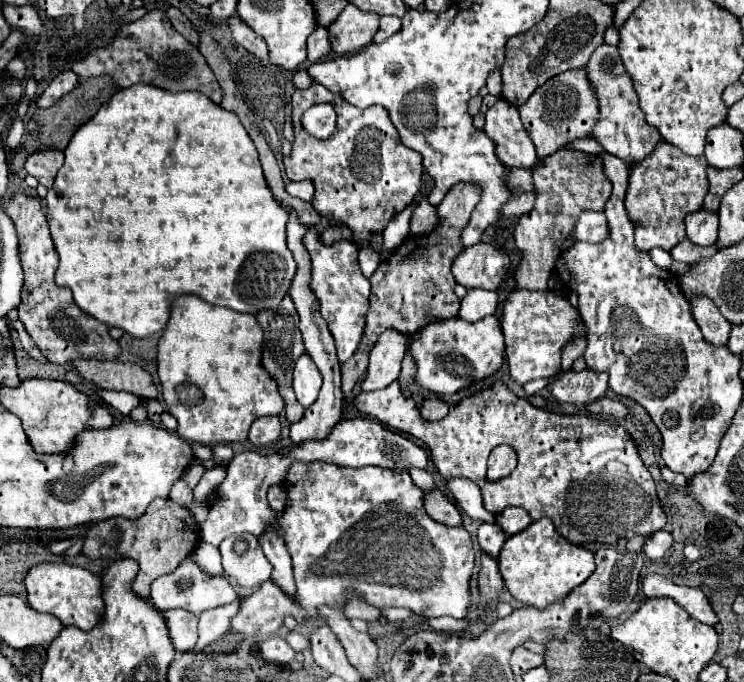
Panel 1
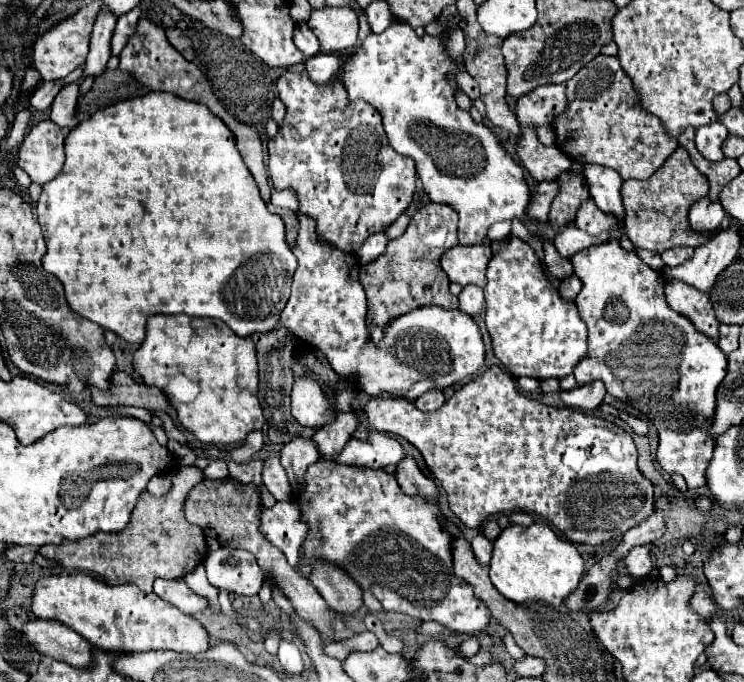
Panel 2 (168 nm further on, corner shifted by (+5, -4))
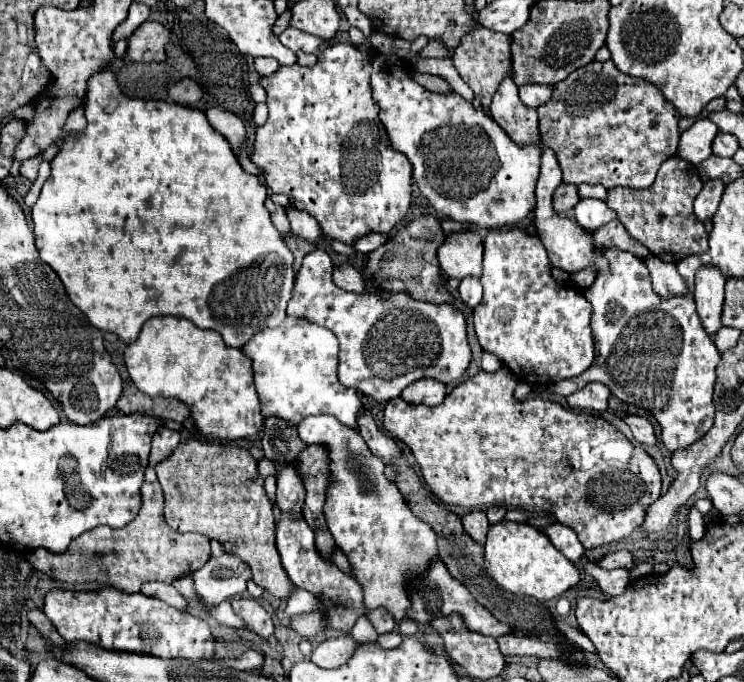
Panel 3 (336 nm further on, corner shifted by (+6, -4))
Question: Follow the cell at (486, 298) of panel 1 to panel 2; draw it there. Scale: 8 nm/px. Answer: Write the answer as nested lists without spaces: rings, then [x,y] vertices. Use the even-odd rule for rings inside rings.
[[[465,285],[463,291],[459,293],[459,309],[471,317],[483,313],[485,309],[485,297],[483,297],[483,289],[475,287],[475,285]]]

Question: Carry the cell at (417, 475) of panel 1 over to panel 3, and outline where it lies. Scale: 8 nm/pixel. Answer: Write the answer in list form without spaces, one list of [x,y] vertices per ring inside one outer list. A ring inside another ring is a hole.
[[[288,315],[278,327],[258,331],[258,335],[242,347],[242,353],[252,361],[264,419],[278,417],[286,425],[298,425],[308,415],[326,413],[356,427],[362,401],[358,391],[344,387],[338,381],[338,339],[330,329]]]

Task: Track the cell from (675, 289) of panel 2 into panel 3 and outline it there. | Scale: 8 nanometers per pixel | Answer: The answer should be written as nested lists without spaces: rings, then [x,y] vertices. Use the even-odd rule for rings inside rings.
[[[644,259],[648,271],[650,271],[650,279],[652,279],[652,287],[658,295],[662,295],[664,299],[670,295],[678,295],[678,293],[686,293],[686,283],[684,279],[678,275],[676,265],[674,263],[662,263],[660,259]]]

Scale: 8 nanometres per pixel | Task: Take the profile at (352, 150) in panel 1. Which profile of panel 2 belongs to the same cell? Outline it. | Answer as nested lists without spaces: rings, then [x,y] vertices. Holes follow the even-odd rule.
[[[287,71],[277,79],[277,89],[281,101],[287,107],[287,115],[283,125],[279,127],[277,137],[269,139],[269,179],[275,189],[281,191],[291,187],[297,193],[299,213],[315,219],[317,235],[321,239],[345,253],[355,253],[369,235],[385,231],[401,213],[405,213],[415,193],[415,163],[411,157],[395,153],[393,147],[387,143],[379,111],[365,101],[349,101],[341,83],[319,87],[311,83],[307,73]],[[355,133],[367,133],[369,137],[357,143],[359,151],[363,149],[363,157],[351,163],[355,155],[349,157],[349,149],[353,149],[351,135]]]

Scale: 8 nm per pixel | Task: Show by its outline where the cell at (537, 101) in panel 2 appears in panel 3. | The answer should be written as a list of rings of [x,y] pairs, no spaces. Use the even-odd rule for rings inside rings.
[[[522,85],[520,87],[520,99],[528,107],[540,107],[542,103],[550,101],[552,97],[552,87],[546,85]]]

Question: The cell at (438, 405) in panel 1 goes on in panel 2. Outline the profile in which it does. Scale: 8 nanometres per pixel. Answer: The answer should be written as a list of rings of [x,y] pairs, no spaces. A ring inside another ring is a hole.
[[[427,391],[425,395],[421,395],[417,401],[415,401],[415,407],[419,411],[437,411],[441,405],[443,405],[443,393],[441,391]]]

